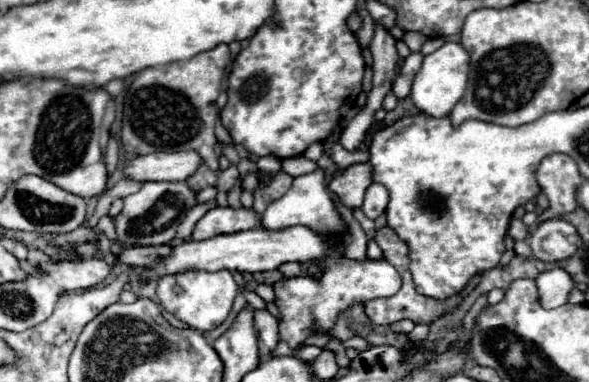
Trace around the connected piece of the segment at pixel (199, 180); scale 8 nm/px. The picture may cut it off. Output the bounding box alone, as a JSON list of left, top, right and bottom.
[187,164,215,192]

